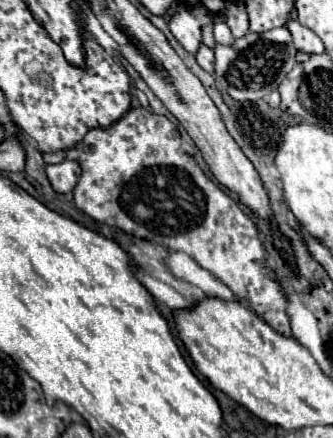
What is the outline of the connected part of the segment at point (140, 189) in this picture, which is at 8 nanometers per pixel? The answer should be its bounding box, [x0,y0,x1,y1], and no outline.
[73,107,289,337]

